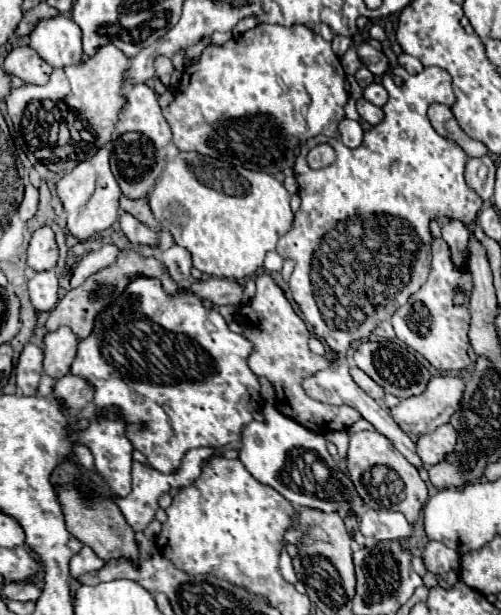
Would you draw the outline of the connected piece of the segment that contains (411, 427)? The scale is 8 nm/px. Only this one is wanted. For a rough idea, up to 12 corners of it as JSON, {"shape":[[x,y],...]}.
{"shape":[[432,377],[390,415],[406,433],[430,433],[458,411],[466,381]]}

